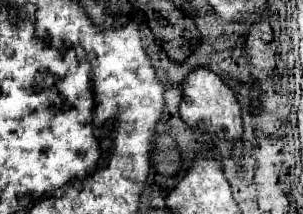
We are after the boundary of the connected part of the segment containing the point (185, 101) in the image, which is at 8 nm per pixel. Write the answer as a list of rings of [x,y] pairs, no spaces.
[[[194,68],[182,82],[182,102],[180,102],[180,116],[182,120],[196,128],[200,124],[218,138],[224,140],[238,140],[242,134],[242,118],[240,118],[240,104],[236,102],[234,92],[210,70]]]

